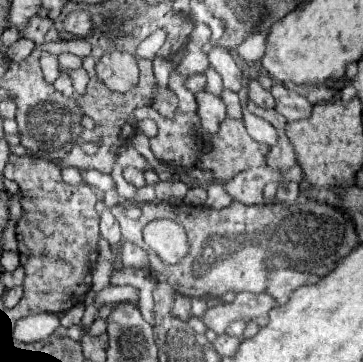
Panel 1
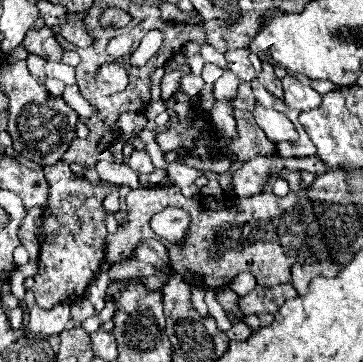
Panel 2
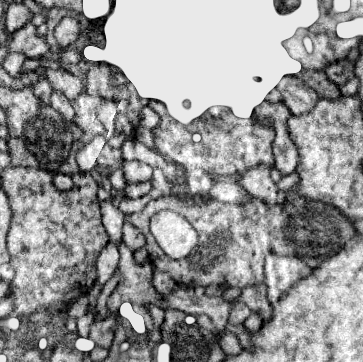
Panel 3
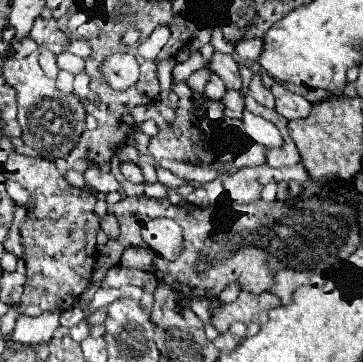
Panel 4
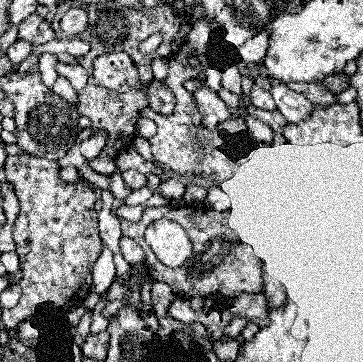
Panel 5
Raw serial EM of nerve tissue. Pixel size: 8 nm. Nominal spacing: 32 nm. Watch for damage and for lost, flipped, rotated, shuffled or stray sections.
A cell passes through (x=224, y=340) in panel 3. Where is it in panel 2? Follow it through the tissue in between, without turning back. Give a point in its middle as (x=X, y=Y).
(x=240, y=331)

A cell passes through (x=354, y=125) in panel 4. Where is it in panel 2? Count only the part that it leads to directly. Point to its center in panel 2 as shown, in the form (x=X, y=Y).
(x=344, y=127)

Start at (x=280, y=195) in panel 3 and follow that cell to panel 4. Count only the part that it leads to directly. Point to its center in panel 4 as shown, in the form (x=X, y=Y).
(x=244, y=187)

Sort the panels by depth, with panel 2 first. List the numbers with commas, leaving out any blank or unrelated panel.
2, 4, 1, 5, 3

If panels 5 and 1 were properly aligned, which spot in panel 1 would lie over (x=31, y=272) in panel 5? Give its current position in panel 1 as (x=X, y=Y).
(x=31, y=272)

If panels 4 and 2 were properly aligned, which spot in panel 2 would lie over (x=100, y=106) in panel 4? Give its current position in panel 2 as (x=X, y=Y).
(x=89, y=114)

